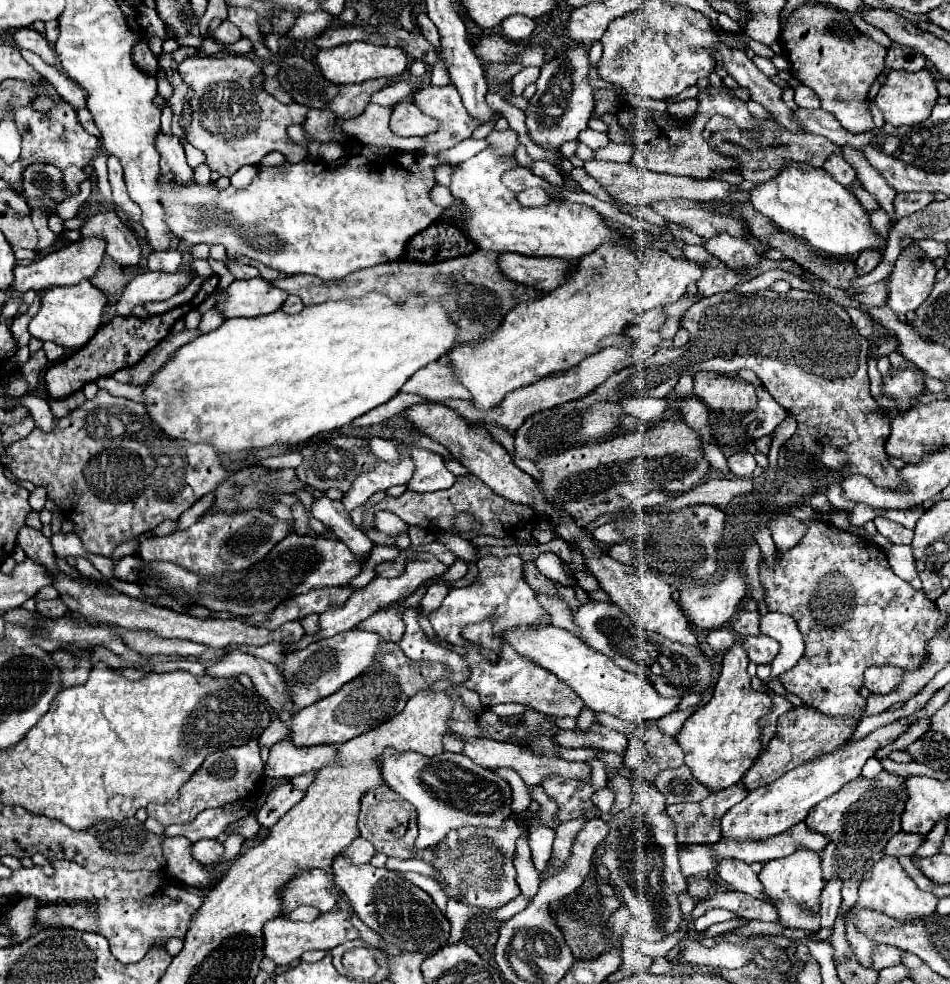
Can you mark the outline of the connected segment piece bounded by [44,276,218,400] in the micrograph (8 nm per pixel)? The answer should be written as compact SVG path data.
M212 276L204 282L204 286L200 288L200 292L192 298L190 304L184 304L184 306L178 306L170 312L164 312L164 314L158 314L158 316L150 316L148 320L140 320L136 316L130 316L130 318L120 318L116 316L112 322L104 324L96 336L86 344L82 346L78 352L74 352L70 358L64 358L60 362L56 362L54 366L50 366L44 374L44 384L46 384L46 392L48 392L48 398L50 400L64 400L68 398L70 394L82 390L84 384L92 382L92 380L98 380L102 376L112 376L114 372L122 370L122 368L130 368L134 364L138 364L146 352L150 352L162 338L166 338L166 334L170 332L172 324L184 316L188 310L196 308L200 302L204 302L214 290L218 288L218 276Z

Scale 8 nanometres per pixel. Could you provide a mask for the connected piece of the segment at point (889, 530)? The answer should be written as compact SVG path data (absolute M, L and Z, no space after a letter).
M876 516L874 524L882 536L886 536L892 544L910 544L914 532L902 524L896 524L884 516Z

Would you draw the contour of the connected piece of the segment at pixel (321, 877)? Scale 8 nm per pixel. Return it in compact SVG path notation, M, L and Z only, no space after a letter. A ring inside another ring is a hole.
M314 868L296 878L292 878L282 892L282 908L290 912L300 904L316 906L320 912L328 912L336 906L342 892L328 876L328 872Z

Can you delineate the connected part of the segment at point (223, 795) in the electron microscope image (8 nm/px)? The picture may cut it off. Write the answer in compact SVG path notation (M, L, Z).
M256 740L246 742L244 746L238 748L226 748L210 754L204 764L192 774L192 778L180 788L180 796L172 802L166 804L150 804L146 806L148 816L156 818L162 826L172 826L172 824L186 824L196 818L206 808L218 808L228 802L244 800L248 798L260 784L264 776L264 766L260 760L260 748Z

